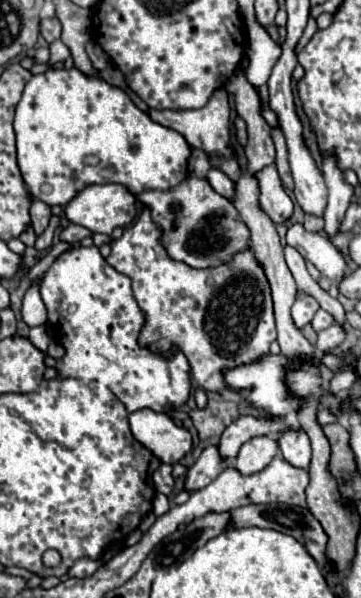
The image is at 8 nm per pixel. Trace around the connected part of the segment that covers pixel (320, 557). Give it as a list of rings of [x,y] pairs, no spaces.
[[[268,504],[268,506],[242,506],[238,510],[232,510],[232,522],[234,528],[244,528],[244,526],[258,526],[258,528],[272,528],[278,532],[284,532],[288,536],[294,536],[298,542],[302,542],[306,546],[306,550],[310,552],[310,556],[316,560],[316,564],[322,568],[324,574],[330,574],[334,570],[332,562],[326,556],[326,544],[328,544],[328,536],[324,534],[324,528],[320,526],[320,522],[316,522],[314,514],[308,508],[300,508],[300,506],[286,506],[286,504]]]

